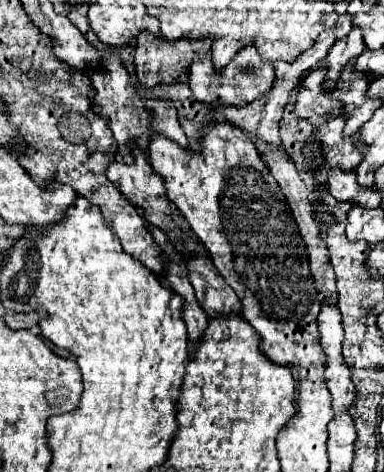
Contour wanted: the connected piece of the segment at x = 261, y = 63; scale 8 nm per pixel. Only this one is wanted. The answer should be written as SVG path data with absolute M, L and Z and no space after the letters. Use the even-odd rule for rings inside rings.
M253 45L243 47L233 57L233 63L229 63L223 71L215 71L209 55L205 55L205 59L195 59L193 67L189 69L189 85L191 85L193 97L201 103L207 103L207 105L221 103L221 105L243 107L247 103L251 103L253 99L261 97L267 89L271 89L273 79L275 79L273 63L265 63L265 59L261 59L259 51Z

